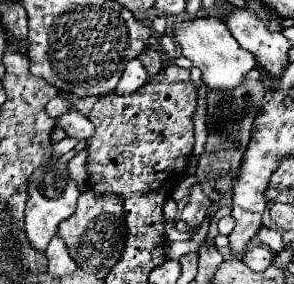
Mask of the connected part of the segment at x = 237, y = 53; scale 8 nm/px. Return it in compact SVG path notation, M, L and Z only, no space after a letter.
M193 17L175 21L173 35L181 47L181 53L201 69L203 81L209 85L209 89L235 89L245 79L245 73L255 67L255 57L251 57L251 53L247 53L235 41L225 21L219 17Z

